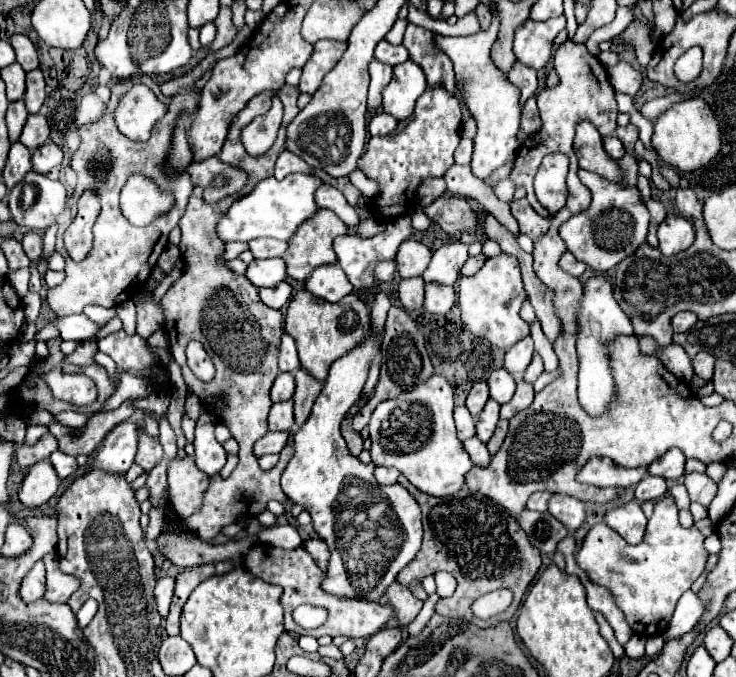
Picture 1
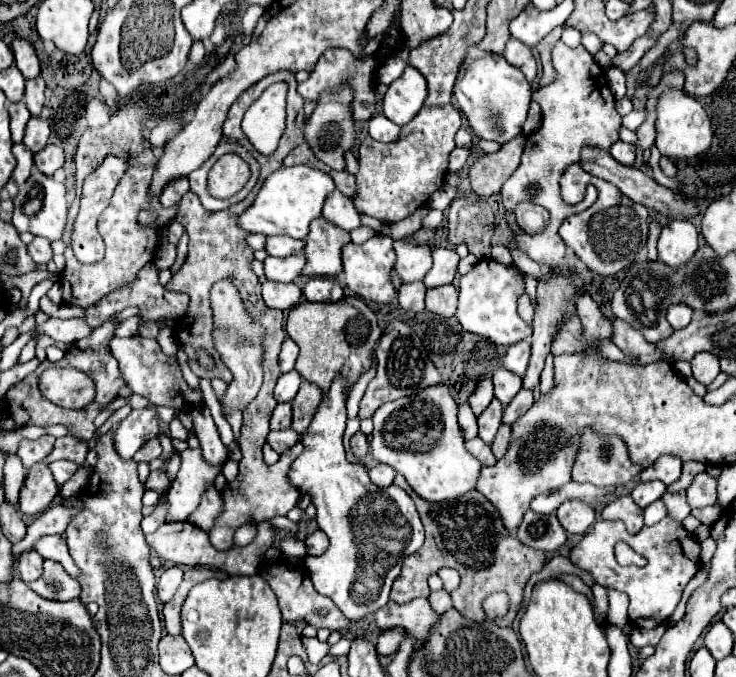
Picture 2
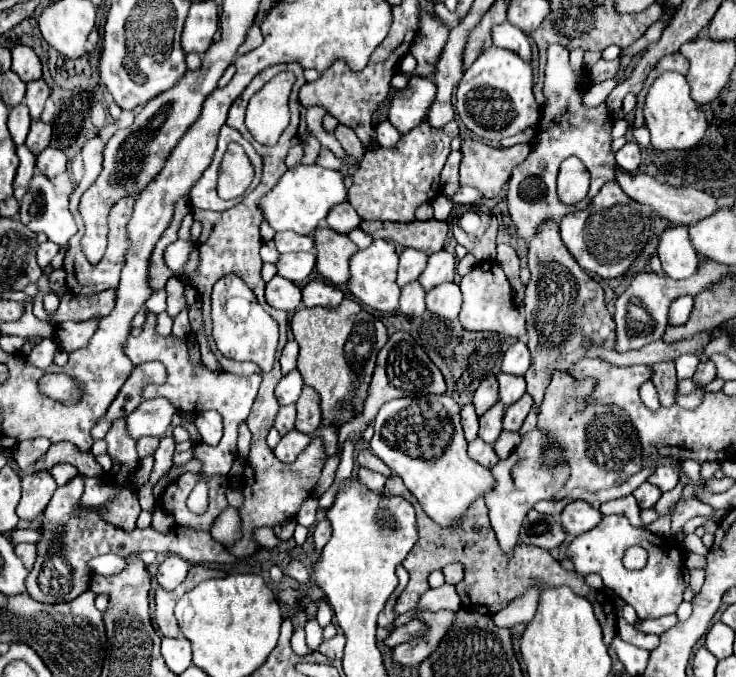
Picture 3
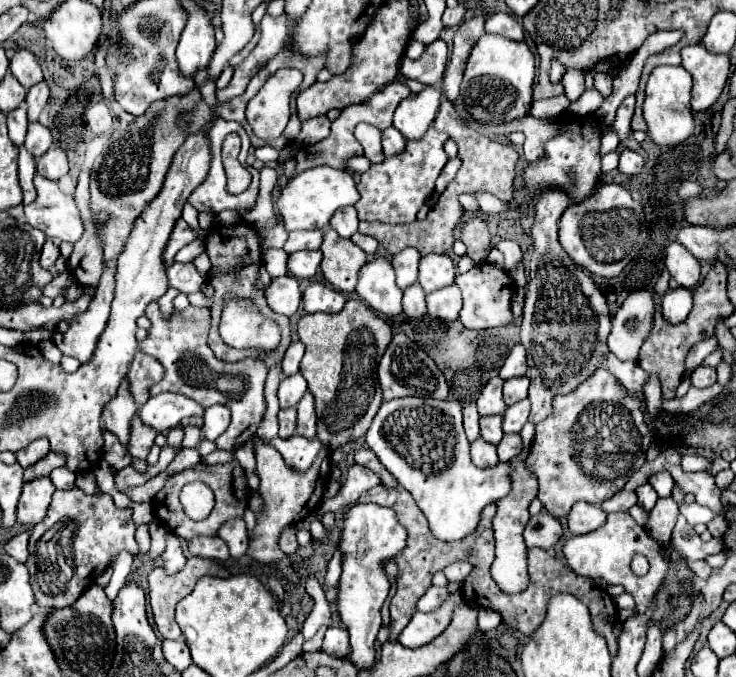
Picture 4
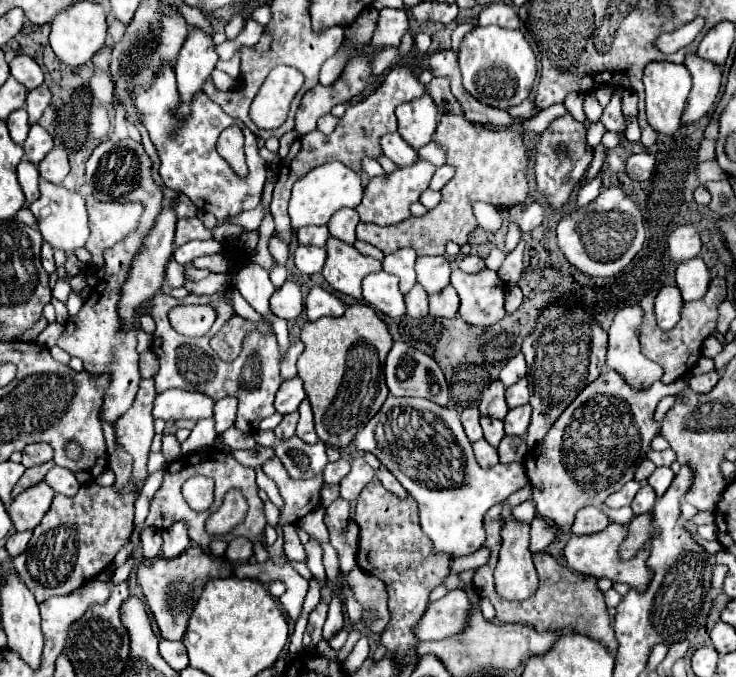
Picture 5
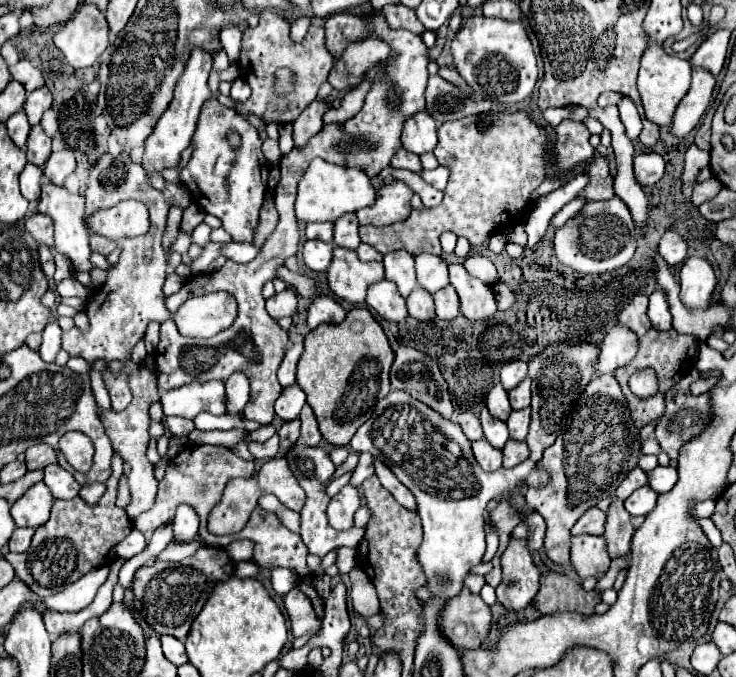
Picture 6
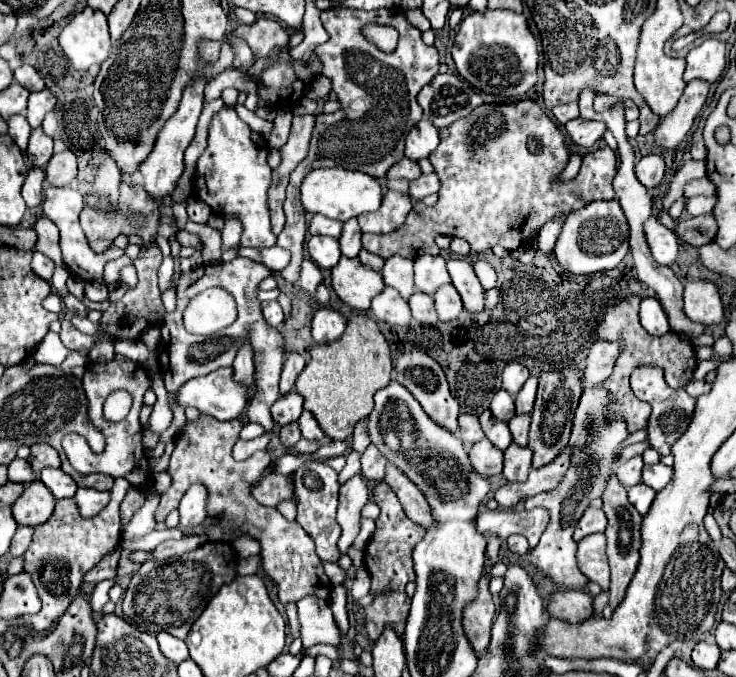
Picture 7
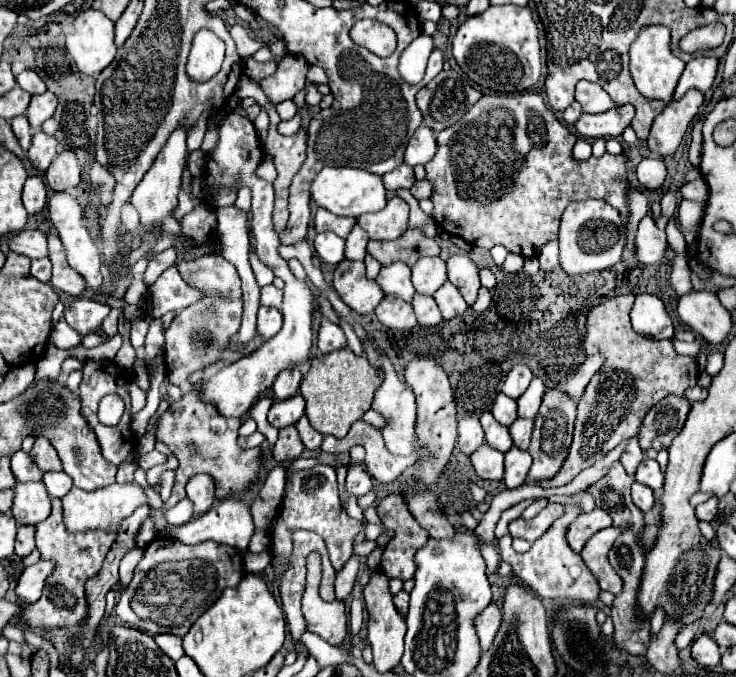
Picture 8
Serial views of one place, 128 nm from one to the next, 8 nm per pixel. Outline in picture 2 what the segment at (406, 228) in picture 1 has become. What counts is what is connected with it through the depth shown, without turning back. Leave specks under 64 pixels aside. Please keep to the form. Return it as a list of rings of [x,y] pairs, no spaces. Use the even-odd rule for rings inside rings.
[[[376,234],[374,238],[370,238],[364,244],[354,244],[348,242],[342,250],[342,278],[344,284],[356,294],[362,296],[366,300],[372,302],[380,302],[380,304],[388,304],[394,296],[396,290],[390,282],[390,270],[394,266],[394,248],[392,248],[392,238],[388,234]]]

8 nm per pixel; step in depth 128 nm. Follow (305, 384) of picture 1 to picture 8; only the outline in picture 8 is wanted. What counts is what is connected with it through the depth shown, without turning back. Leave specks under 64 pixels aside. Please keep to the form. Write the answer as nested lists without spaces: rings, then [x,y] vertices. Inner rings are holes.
[[[306,414],[298,420],[296,428],[298,428],[298,432],[300,432],[300,438],[302,438],[304,446],[306,446],[308,450],[318,450],[318,446],[322,444],[322,438],[324,438],[324,436],[310,426],[310,420],[308,420]]]

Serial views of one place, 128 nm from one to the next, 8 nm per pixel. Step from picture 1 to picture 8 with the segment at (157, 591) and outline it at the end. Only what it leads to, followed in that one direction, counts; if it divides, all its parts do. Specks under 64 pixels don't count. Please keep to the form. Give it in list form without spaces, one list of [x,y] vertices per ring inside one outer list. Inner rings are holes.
[[[196,474],[186,486],[186,496],[194,504],[194,516],[206,514],[214,504],[214,480],[208,474]]]

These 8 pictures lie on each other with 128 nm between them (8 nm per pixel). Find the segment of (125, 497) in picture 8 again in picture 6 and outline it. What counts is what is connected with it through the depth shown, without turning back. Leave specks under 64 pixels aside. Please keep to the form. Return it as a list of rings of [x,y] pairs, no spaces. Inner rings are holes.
[[[94,482],[92,486],[84,486],[80,490],[80,496],[88,502],[88,504],[94,504],[96,500],[100,500],[100,496],[104,494],[104,484],[102,482]]]

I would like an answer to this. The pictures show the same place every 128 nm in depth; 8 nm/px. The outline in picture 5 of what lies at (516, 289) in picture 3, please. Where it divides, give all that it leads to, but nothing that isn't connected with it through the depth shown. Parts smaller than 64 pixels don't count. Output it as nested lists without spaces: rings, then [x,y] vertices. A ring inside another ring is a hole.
[[[510,222],[510,228],[508,228],[508,234],[506,234],[506,252],[512,252],[520,242],[520,230],[514,222]]]

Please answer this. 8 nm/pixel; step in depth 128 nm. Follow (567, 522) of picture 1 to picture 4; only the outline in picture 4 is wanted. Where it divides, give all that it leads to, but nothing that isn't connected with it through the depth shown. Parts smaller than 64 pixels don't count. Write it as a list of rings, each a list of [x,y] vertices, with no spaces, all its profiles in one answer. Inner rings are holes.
[[[576,502],[566,520],[572,534],[588,534],[606,522],[606,512],[598,504]]]

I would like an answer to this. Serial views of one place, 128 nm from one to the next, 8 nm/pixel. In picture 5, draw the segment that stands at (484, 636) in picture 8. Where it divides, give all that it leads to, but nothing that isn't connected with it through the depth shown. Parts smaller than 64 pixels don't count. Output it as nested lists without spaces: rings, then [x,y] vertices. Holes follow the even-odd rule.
[[[452,590],[438,602],[428,604],[428,610],[414,626],[414,636],[418,640],[442,640],[454,636],[464,628],[466,616],[468,594],[464,590]]]

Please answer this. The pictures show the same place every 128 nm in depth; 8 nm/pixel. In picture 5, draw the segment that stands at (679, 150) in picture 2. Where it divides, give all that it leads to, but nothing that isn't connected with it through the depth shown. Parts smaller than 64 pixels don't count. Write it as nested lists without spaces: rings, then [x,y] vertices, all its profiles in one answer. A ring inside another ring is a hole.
[[[650,62],[644,68],[644,88],[646,88],[646,116],[648,124],[666,136],[672,136],[682,126],[682,110],[686,104],[686,98],[690,94],[692,78],[688,74],[688,68],[684,64],[672,64],[672,62]]]

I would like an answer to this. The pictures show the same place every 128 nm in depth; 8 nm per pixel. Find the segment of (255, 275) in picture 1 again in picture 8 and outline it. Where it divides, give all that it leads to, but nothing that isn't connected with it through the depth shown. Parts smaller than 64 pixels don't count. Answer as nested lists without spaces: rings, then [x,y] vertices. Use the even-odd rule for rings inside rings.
[[[332,232],[318,234],[314,238],[314,250],[326,264],[338,264],[344,260],[344,240]]]

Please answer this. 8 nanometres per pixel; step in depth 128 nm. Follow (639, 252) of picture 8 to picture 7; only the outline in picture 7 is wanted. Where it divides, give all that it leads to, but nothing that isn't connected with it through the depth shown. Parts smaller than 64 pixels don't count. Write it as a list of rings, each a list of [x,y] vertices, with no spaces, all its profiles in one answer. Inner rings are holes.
[[[654,216],[644,224],[644,232],[646,232],[646,240],[650,244],[652,256],[656,258],[656,262],[660,264],[674,264],[680,244],[674,232],[670,232],[668,228],[664,228]]]

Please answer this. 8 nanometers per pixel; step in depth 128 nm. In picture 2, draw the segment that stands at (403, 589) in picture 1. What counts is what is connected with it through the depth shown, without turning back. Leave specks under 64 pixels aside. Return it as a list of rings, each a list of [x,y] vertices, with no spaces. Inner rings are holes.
[[[414,598],[406,604],[388,600],[388,604],[374,614],[374,620],[382,630],[390,626],[402,626],[406,632],[416,636],[418,642],[422,642],[428,636],[430,626],[438,620],[438,614],[430,608],[426,598]]]

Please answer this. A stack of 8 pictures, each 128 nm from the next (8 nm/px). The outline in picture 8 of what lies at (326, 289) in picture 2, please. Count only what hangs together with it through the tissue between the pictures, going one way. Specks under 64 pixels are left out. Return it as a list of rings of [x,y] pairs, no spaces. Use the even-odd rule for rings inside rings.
[[[322,320],[320,330],[318,330],[318,348],[320,352],[328,354],[332,350],[340,350],[346,346],[346,338],[344,332],[338,324],[330,322],[330,320]]]

